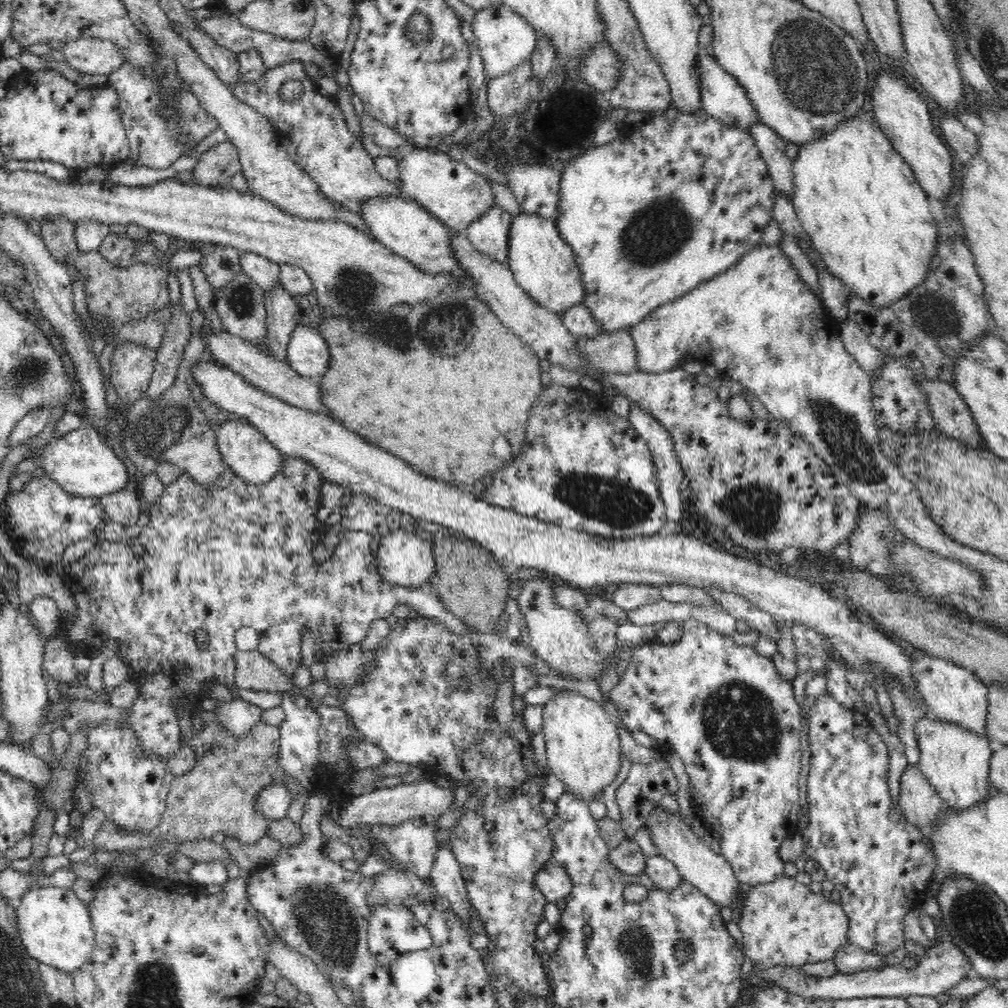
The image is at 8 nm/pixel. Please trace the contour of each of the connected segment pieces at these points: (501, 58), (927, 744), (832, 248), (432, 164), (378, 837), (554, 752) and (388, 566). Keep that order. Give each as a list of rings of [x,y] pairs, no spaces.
[[[503,4],[477,10],[471,27],[477,38],[484,63],[485,75],[490,78],[506,74],[531,58],[537,45],[538,32],[526,20]]]
[[[929,717],[920,718],[915,725],[915,736],[920,748],[919,770],[926,780],[936,789],[938,796],[947,808],[962,809],[975,807],[983,801],[994,789],[989,781],[990,749],[989,741],[961,728],[959,724],[952,724]]]
[[[857,116],[853,119],[846,119],[845,123],[839,124],[829,133],[820,135],[817,139],[809,140],[805,145],[800,145],[798,157],[793,160],[793,195],[791,196],[794,210],[796,211],[798,221],[802,223],[802,227],[806,229],[806,233],[810,235],[810,240],[814,249],[822,255],[824,263],[828,265],[827,269],[839,280],[845,284],[846,289],[860,300],[876,305],[876,307],[886,308],[894,301],[906,298],[910,292],[914,292],[922,282],[929,271],[932,256],[938,248],[938,232],[936,220],[933,220],[932,212],[926,202],[926,192],[920,186],[919,180],[915,177],[912,167],[900,156],[895,150],[890,139],[884,136],[884,131],[878,127],[876,123],[870,124],[870,120]]]
[[[416,148],[405,153],[399,162],[401,196],[416,201],[437,217],[448,230],[468,238],[470,225],[478,220],[494,203],[494,194],[482,174],[467,167],[462,161],[452,161],[447,153]]]
[[[416,817],[410,820],[404,820],[398,825],[371,825],[370,839],[378,847],[382,845],[386,849],[386,855],[393,862],[403,862],[408,872],[428,880],[436,854],[438,854],[438,842],[436,842],[436,830],[431,824],[426,823],[423,818]]]
[[[566,688],[544,704],[544,737],[550,772],[564,783],[570,793],[588,804],[602,798],[603,788],[617,777],[621,767],[621,742],[618,728],[602,705]]]
[[[406,529],[390,531],[381,537],[376,562],[380,574],[392,584],[400,586],[427,588],[430,578],[436,572],[432,541],[423,539],[414,531]]]

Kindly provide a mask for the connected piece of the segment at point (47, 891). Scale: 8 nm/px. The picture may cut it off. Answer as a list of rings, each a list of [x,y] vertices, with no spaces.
[[[55,886],[30,889],[15,905],[17,929],[26,950],[40,963],[72,974],[89,962],[95,945],[95,932],[87,905],[72,888]]]

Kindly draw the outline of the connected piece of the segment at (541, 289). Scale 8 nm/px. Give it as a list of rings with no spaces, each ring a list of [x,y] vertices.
[[[520,213],[512,217],[508,240],[508,266],[516,283],[540,306],[562,314],[575,304],[586,300],[582,275],[574,263],[574,251],[560,237],[555,220]]]

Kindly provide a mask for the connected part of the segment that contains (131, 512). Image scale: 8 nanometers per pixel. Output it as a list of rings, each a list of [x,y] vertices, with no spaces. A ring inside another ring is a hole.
[[[127,489],[111,492],[100,497],[100,503],[108,518],[124,526],[136,524],[140,516],[140,494]]]

